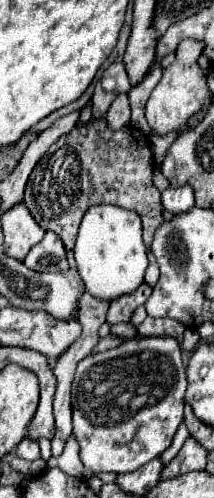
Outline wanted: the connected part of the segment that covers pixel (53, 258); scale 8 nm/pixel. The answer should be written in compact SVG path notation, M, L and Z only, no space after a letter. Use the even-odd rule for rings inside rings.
M46 232L46 236L28 252L24 264L36 272L64 272L68 270L66 250L54 232Z

